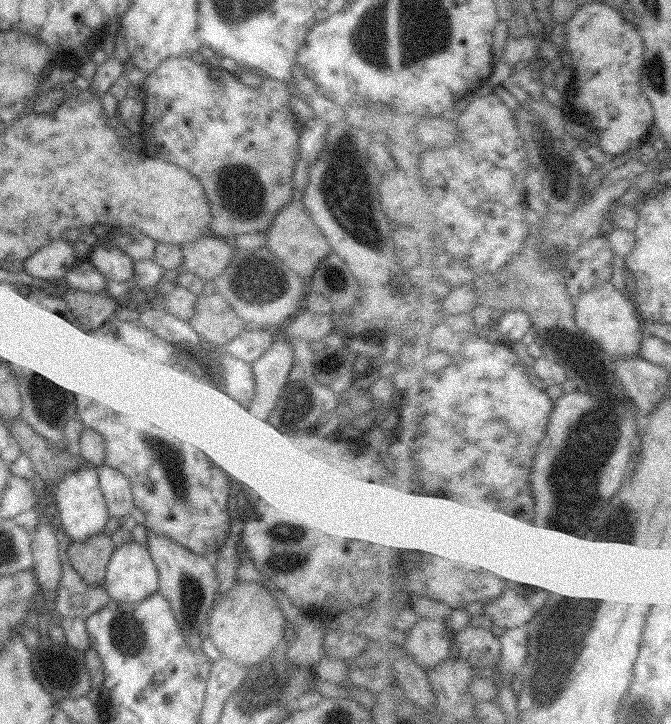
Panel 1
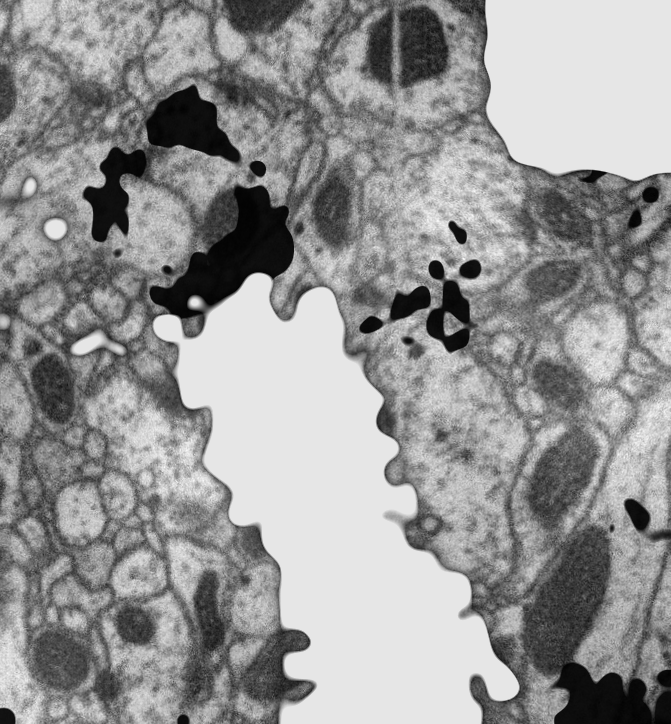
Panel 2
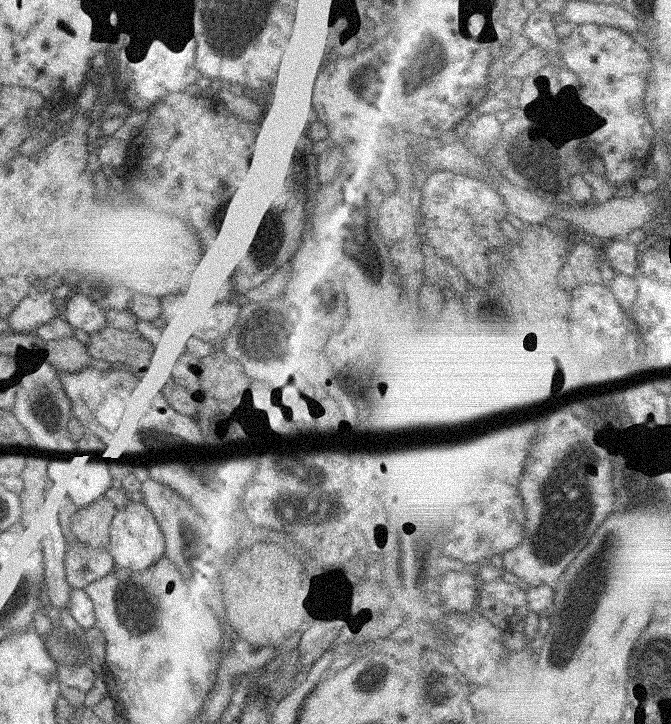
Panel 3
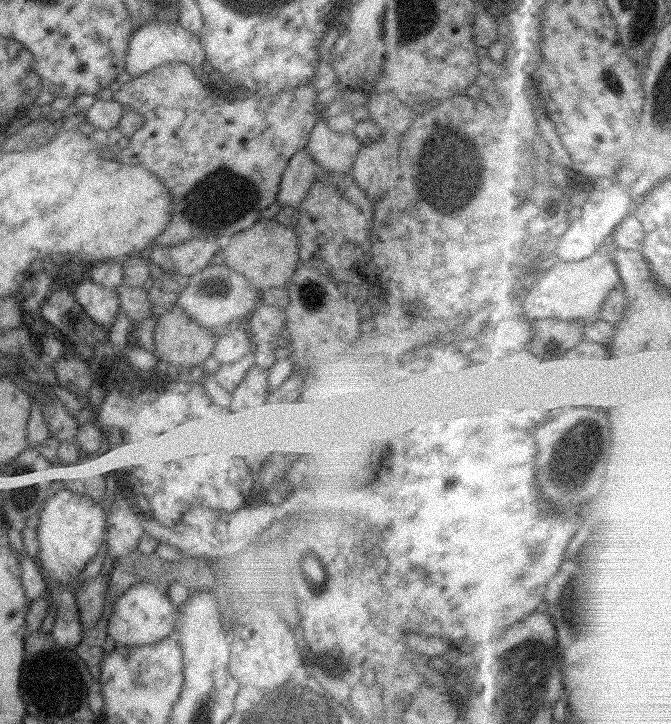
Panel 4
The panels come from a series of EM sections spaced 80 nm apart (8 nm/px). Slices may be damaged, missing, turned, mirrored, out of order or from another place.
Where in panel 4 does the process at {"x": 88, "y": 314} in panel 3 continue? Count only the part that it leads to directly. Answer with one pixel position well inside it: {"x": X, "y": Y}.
{"x": 99, "y": 303}

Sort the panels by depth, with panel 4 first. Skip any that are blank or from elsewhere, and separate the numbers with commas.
4, 2, 1, 3

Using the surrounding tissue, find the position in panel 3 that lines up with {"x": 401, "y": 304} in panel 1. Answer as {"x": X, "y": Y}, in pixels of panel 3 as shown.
{"x": 388, "y": 332}

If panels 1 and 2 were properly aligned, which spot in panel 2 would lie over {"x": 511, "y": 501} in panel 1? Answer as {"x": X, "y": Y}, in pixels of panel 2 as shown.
{"x": 490, "y": 531}

